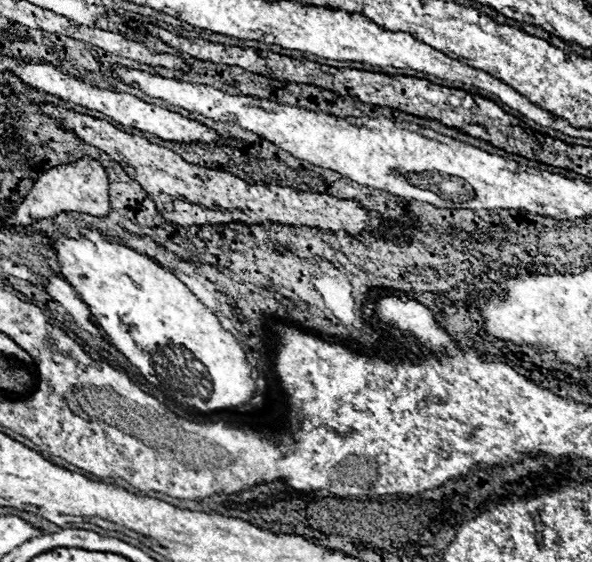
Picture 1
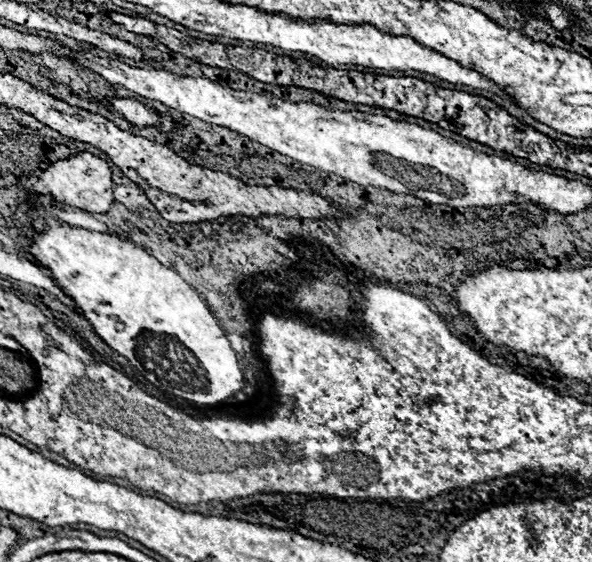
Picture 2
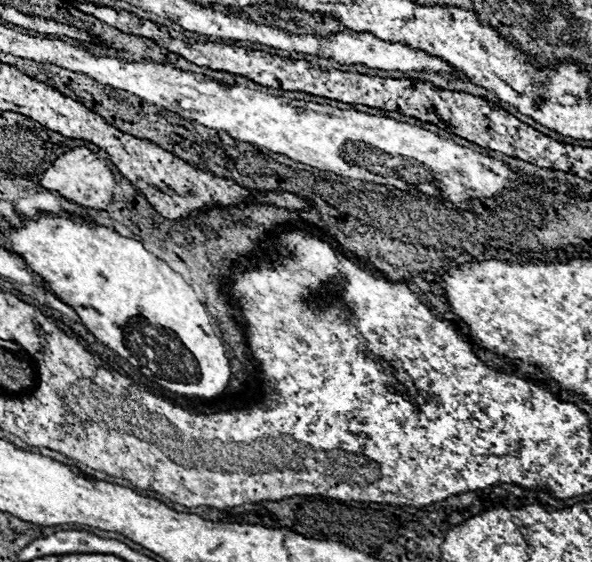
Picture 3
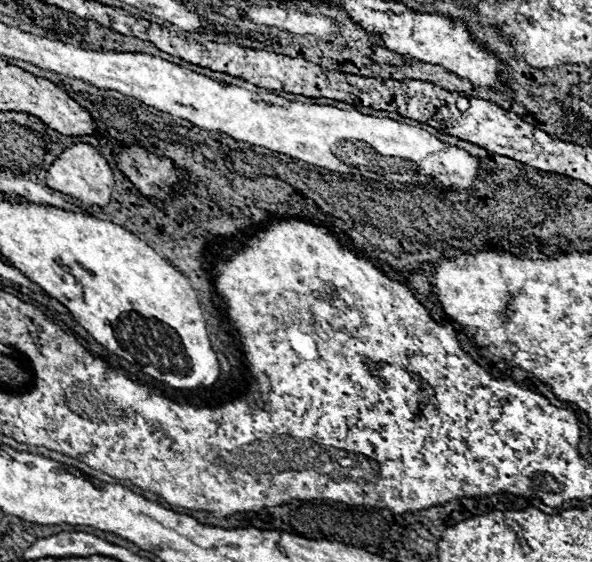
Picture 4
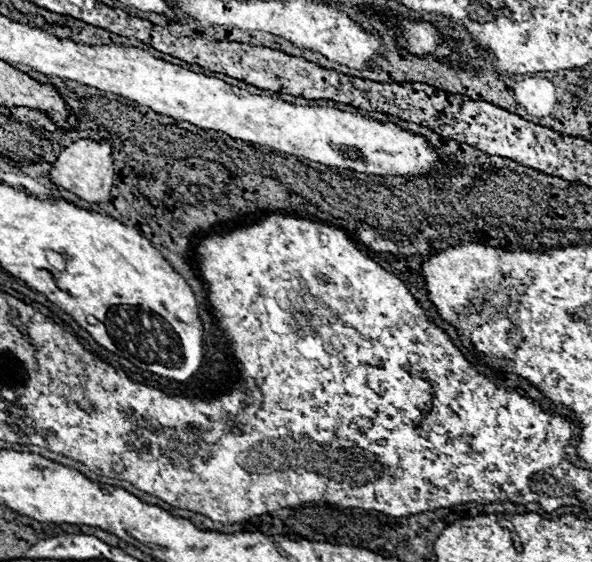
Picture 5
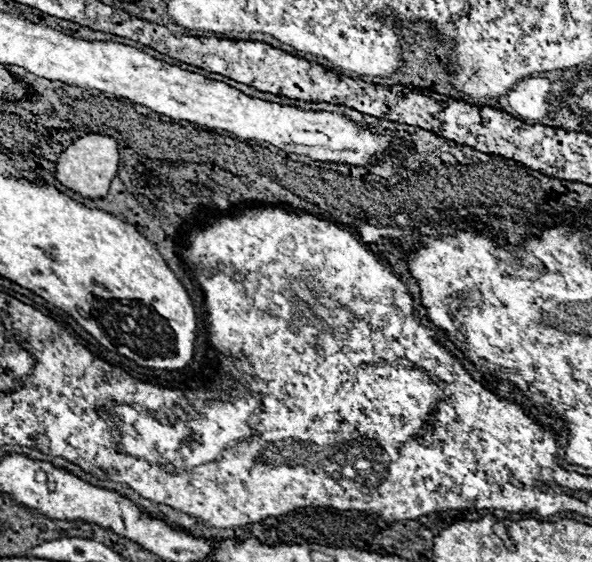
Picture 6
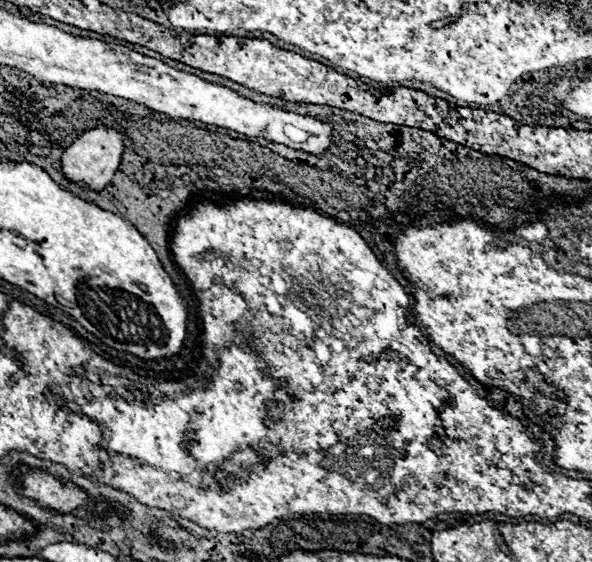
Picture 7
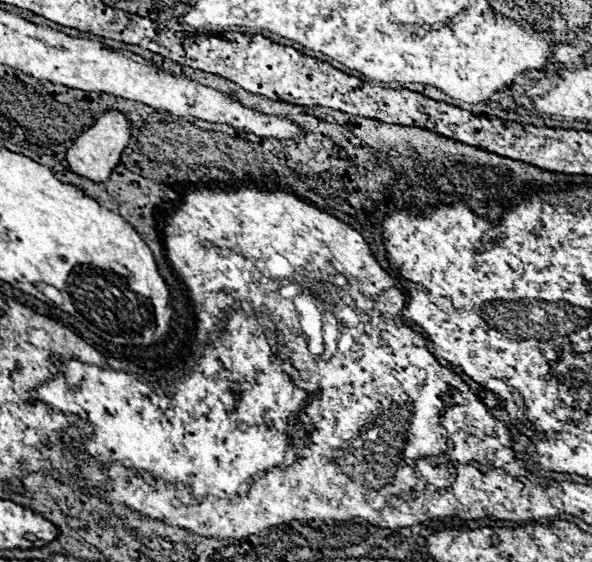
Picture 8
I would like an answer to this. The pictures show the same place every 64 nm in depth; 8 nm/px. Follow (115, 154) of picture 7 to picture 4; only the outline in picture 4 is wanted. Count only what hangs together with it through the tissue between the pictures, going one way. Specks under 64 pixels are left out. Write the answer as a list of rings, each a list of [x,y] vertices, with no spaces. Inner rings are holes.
[[[78,142],[68,146],[48,168],[46,174],[46,184],[62,194],[70,194],[72,198],[78,198],[86,204],[96,204],[96,206],[106,206],[110,202],[110,194],[114,188],[114,178],[108,162],[104,160],[102,152],[86,142]]]

